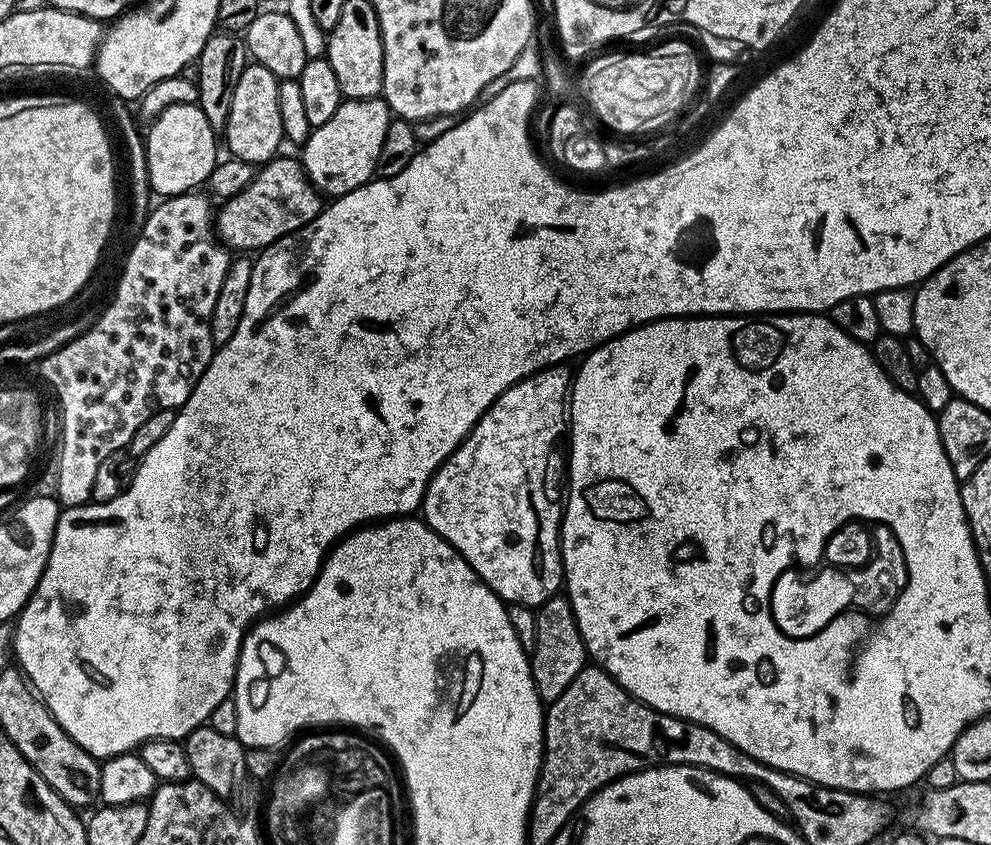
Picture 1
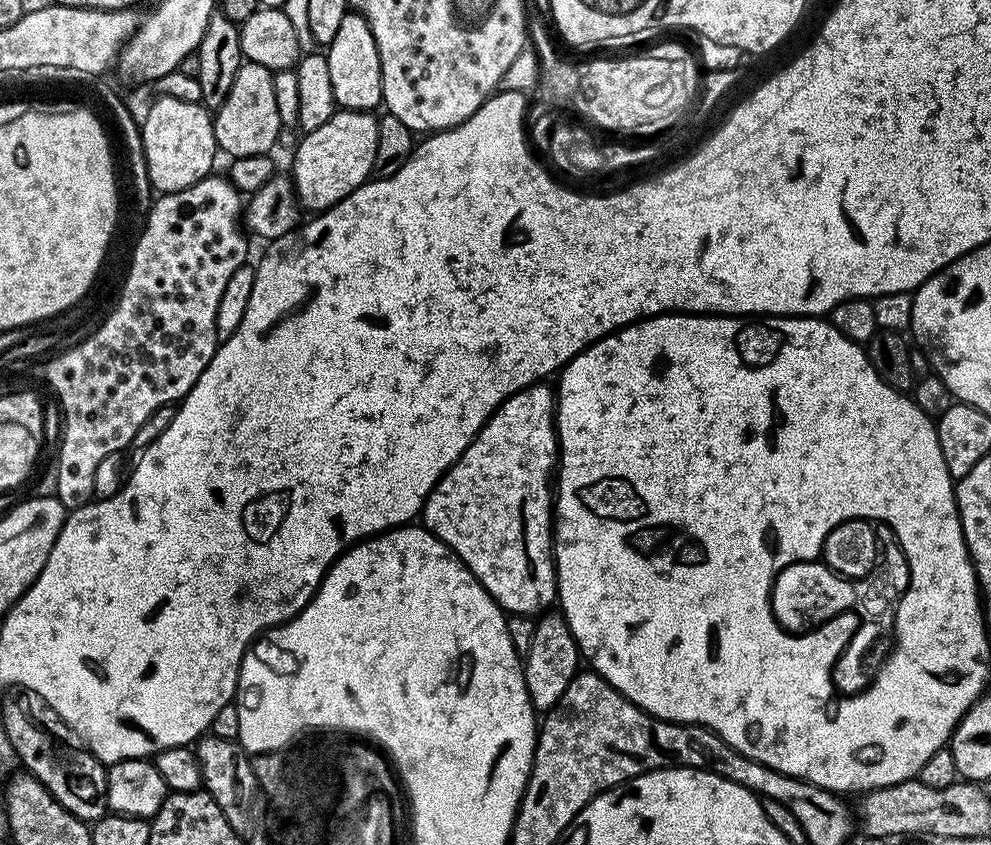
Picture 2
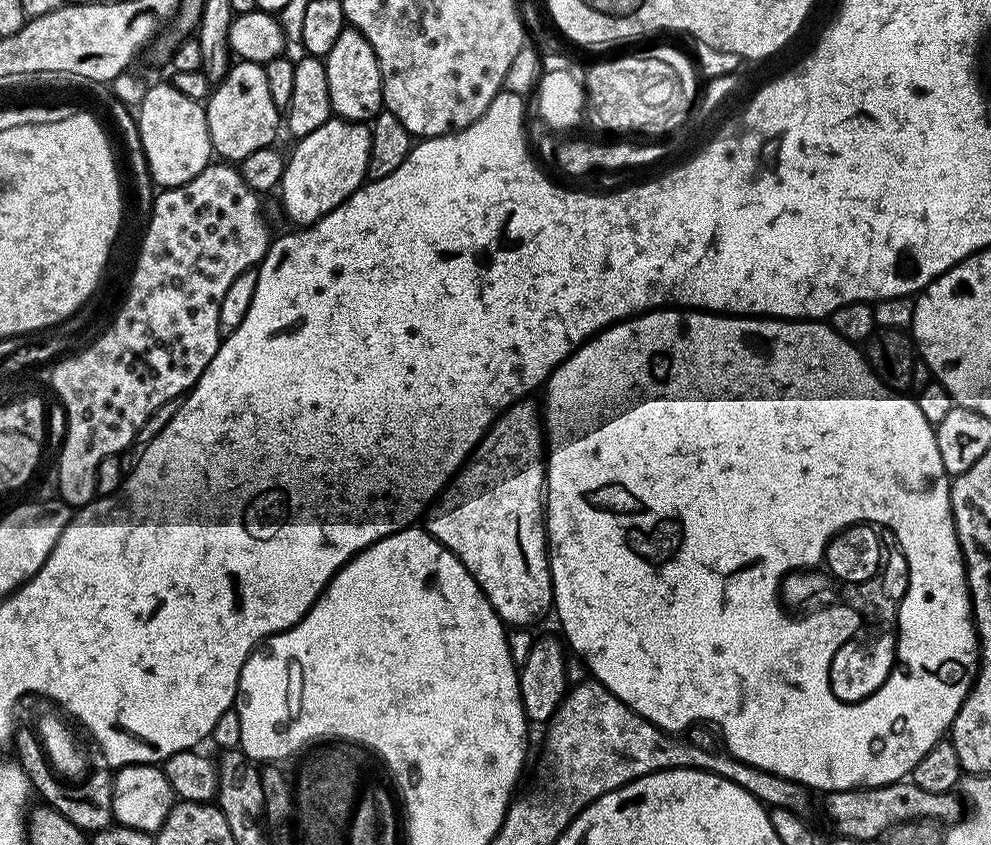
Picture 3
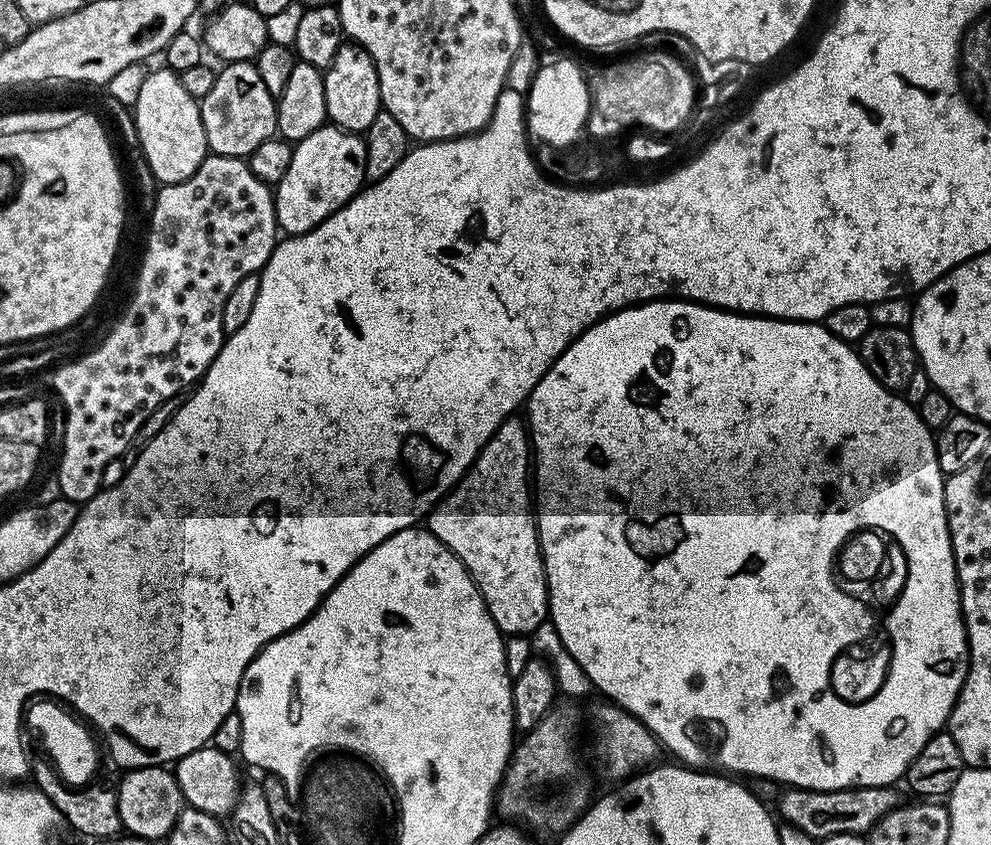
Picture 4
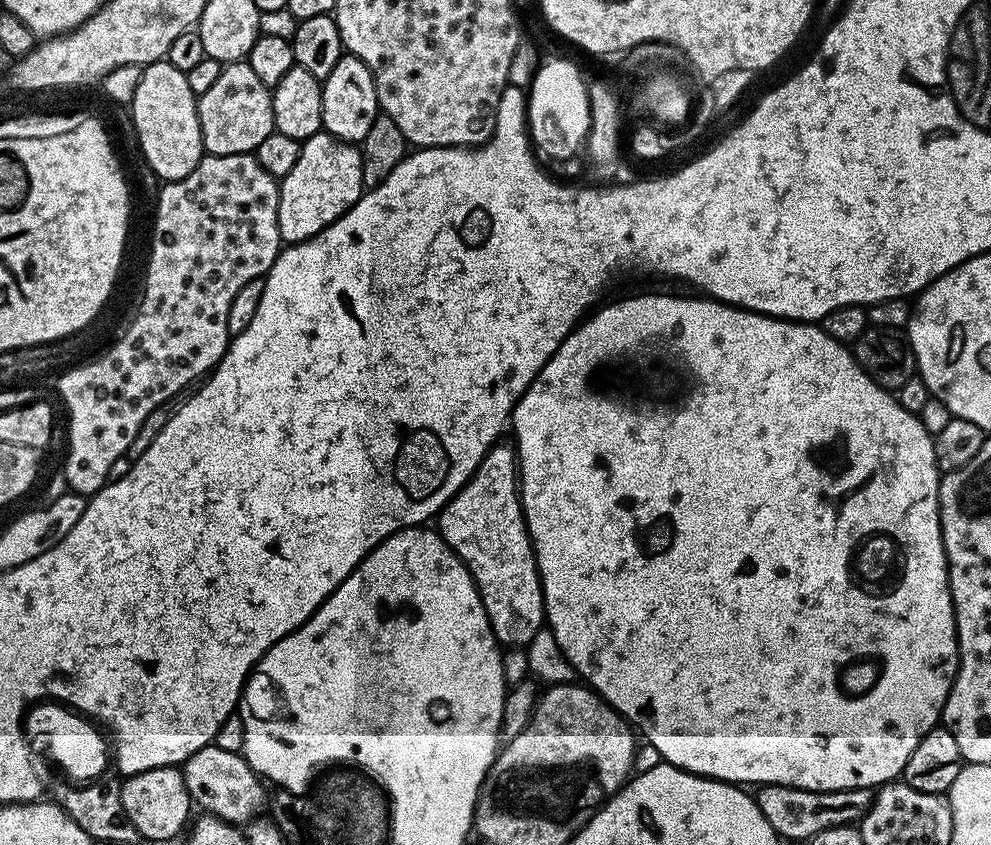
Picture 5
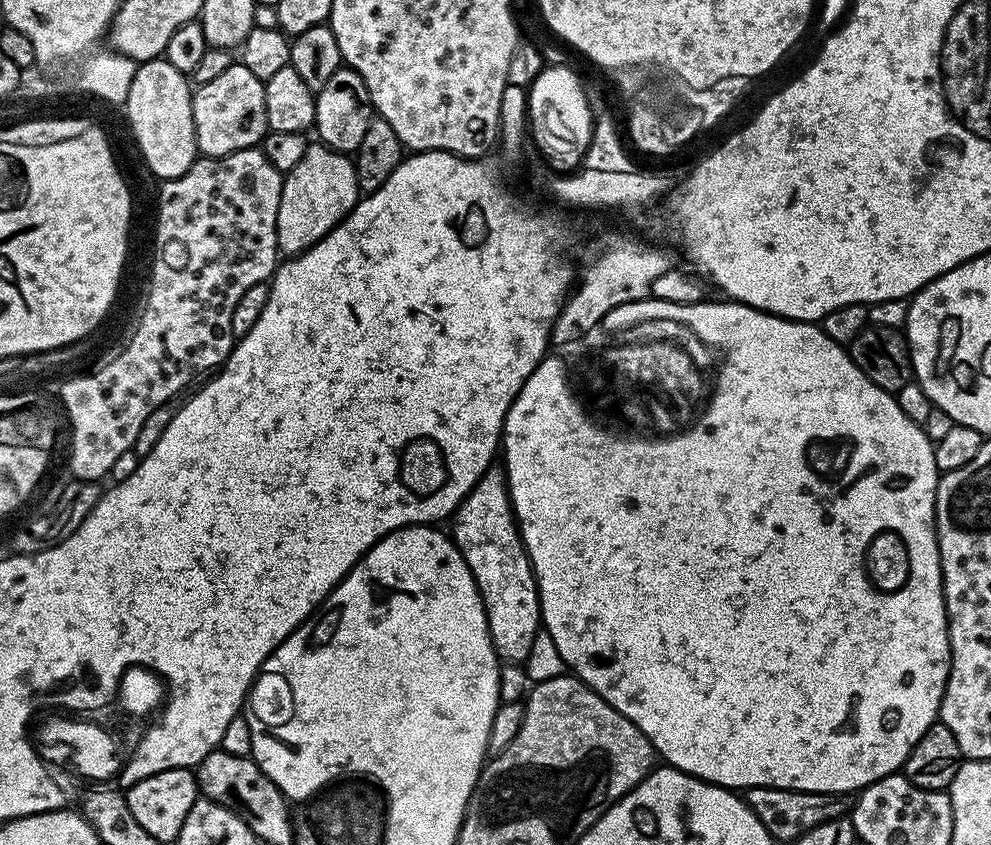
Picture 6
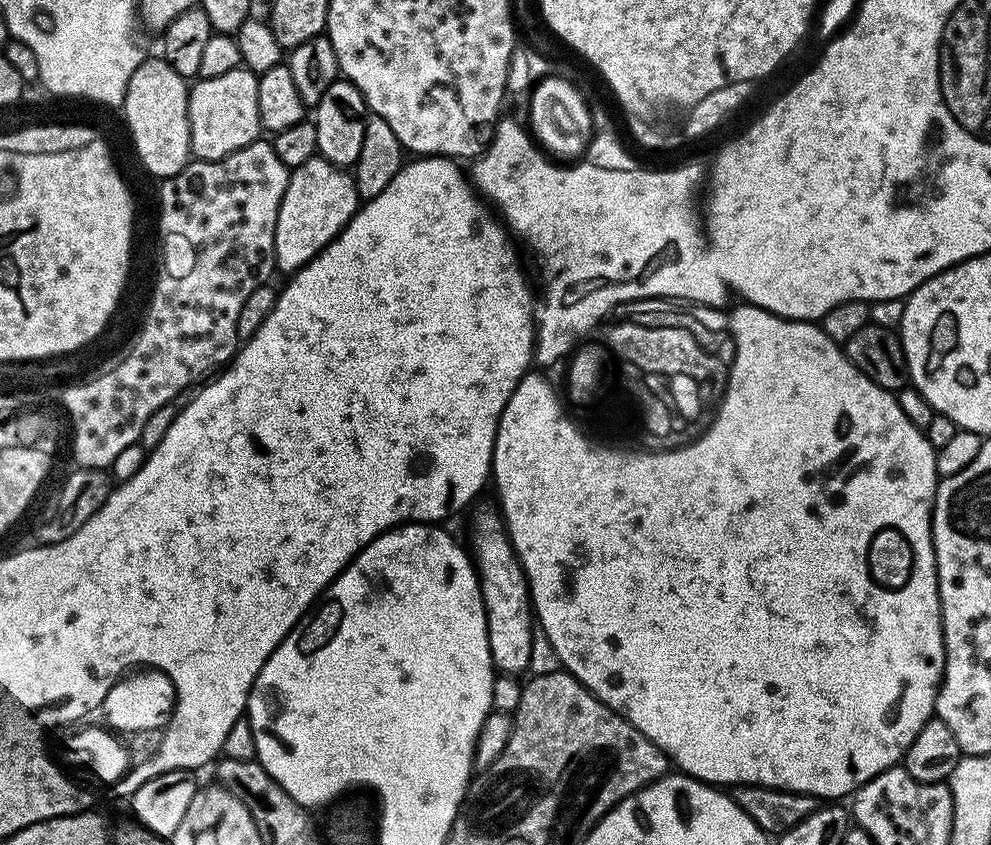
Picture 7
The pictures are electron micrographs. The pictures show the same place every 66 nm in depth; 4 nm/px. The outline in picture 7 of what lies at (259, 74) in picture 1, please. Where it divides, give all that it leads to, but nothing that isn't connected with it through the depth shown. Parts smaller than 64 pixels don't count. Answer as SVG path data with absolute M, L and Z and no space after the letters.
M243 66L219 78L197 79L188 93L190 142L197 160L221 160L261 139L258 76Z

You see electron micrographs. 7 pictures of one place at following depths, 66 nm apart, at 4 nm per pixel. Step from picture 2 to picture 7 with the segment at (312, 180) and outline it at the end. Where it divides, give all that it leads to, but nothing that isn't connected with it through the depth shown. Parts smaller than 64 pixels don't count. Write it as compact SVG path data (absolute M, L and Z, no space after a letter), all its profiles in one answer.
M319 154L291 169L274 230L276 268L291 274L309 264L352 221L352 215L361 203L355 179L345 169L323 160Z

